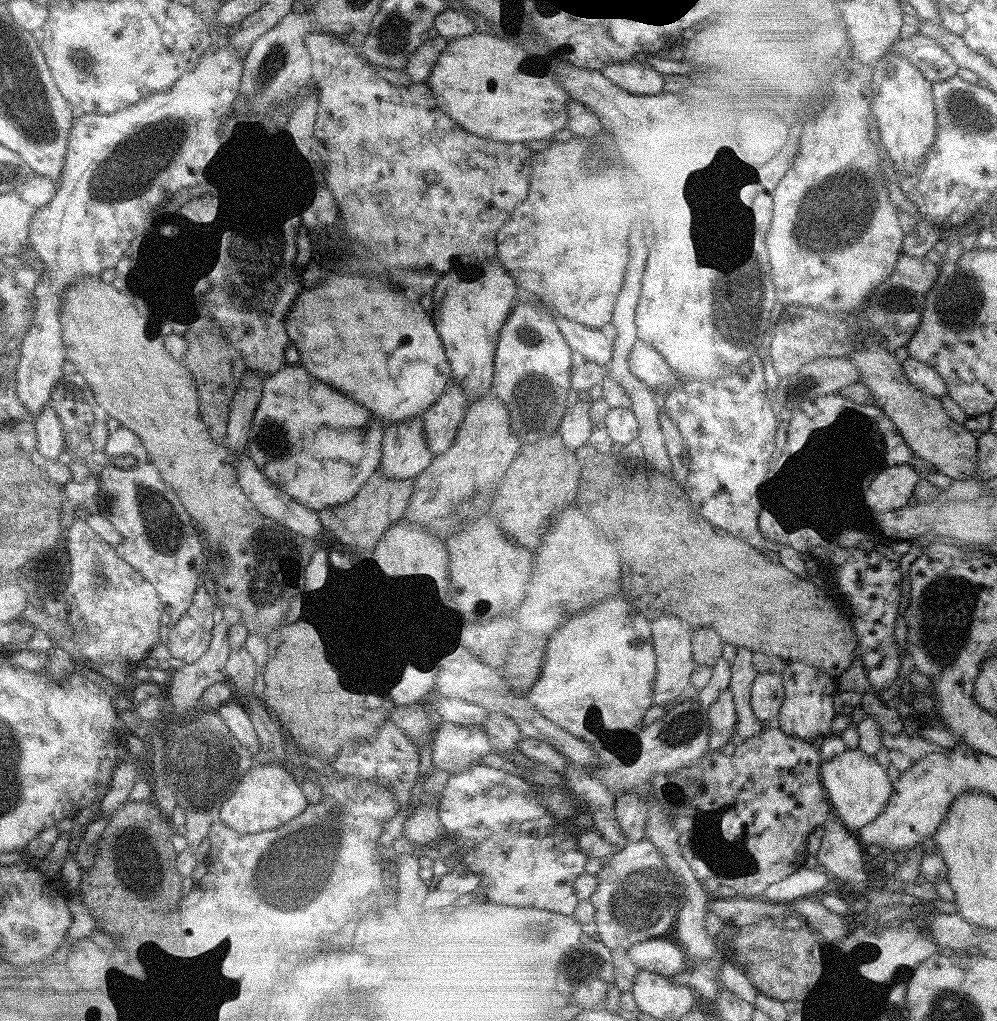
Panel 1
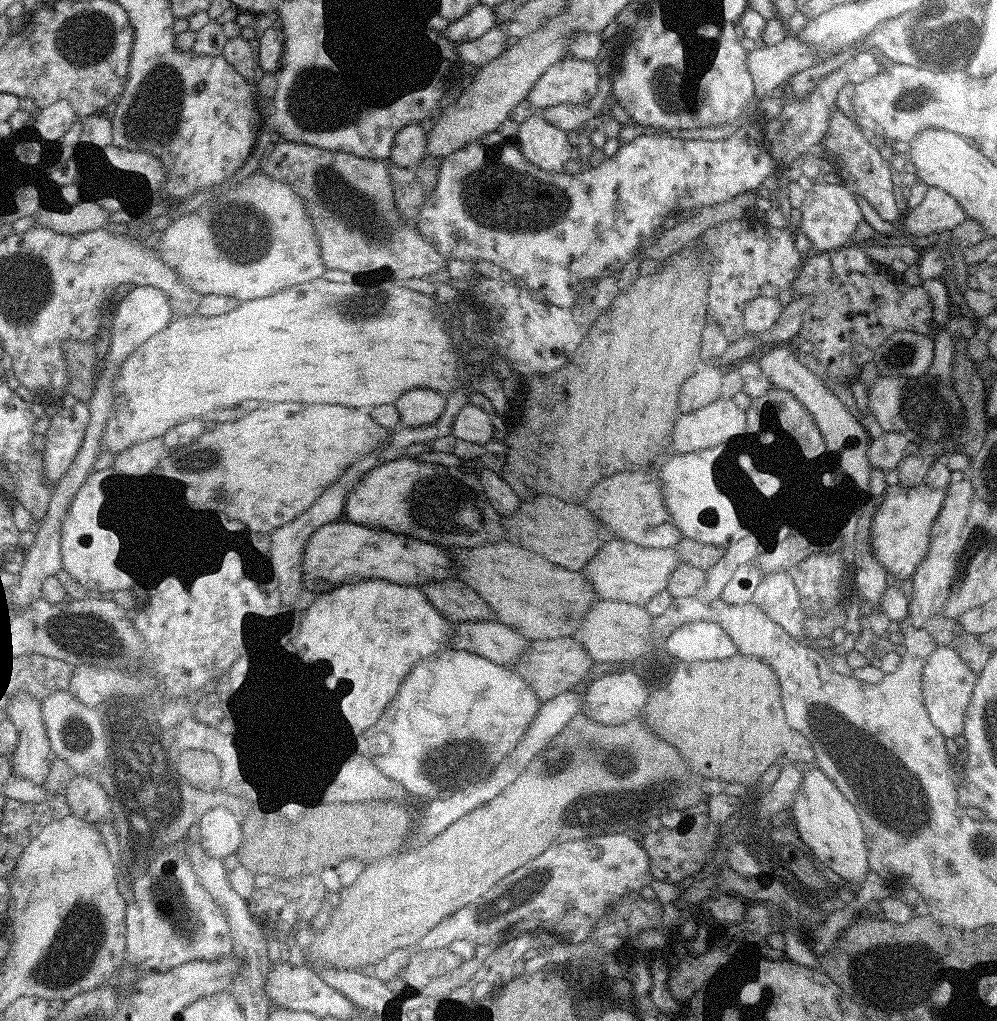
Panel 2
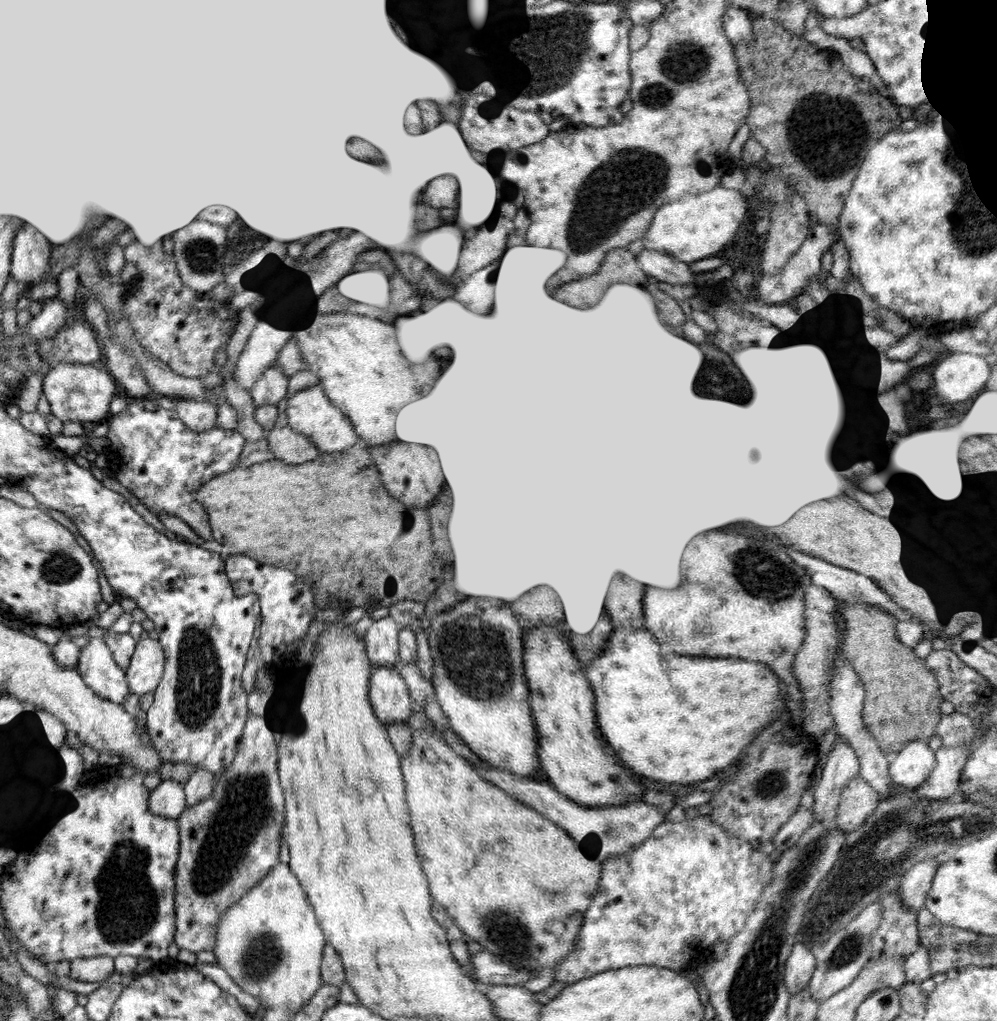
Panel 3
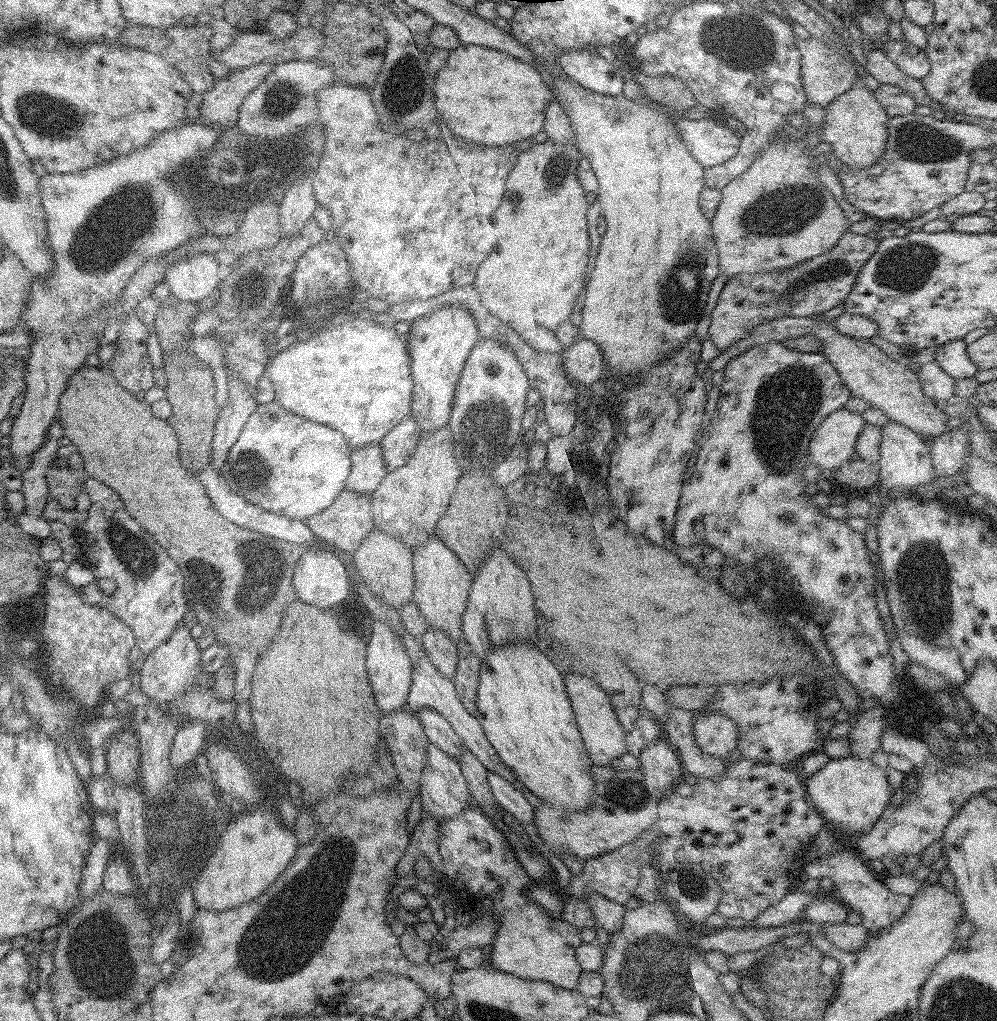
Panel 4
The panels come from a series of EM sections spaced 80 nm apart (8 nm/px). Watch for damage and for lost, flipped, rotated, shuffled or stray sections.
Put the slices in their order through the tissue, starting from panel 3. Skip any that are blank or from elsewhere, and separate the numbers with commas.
3, 2, 4, 1

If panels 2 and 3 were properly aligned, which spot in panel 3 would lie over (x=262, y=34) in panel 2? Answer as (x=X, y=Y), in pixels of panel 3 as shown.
(x=75, y=986)

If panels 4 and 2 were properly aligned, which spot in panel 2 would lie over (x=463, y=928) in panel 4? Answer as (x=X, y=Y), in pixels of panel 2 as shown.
(x=873, y=607)

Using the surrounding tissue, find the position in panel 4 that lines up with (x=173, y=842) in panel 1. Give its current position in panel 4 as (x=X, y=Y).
(x=145, y=936)

